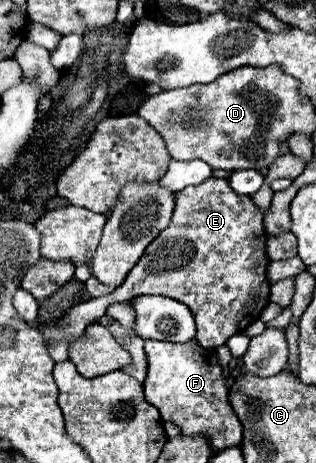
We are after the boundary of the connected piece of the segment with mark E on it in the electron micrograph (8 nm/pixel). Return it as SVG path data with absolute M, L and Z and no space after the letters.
M209 178L199 186L187 186L177 192L169 228L149 244L125 282L109 296L91 298L89 304L75 304L67 316L63 316L63 326L53 324L45 330L49 356L55 362L69 360L69 344L79 340L85 330L101 318L101 312L105 312L109 304L125 302L141 294L159 294L187 304L195 314L197 342L203 348L223 346L233 334L253 324L269 304L269 258L265 240L263 214L249 196L233 192L227 180Z

